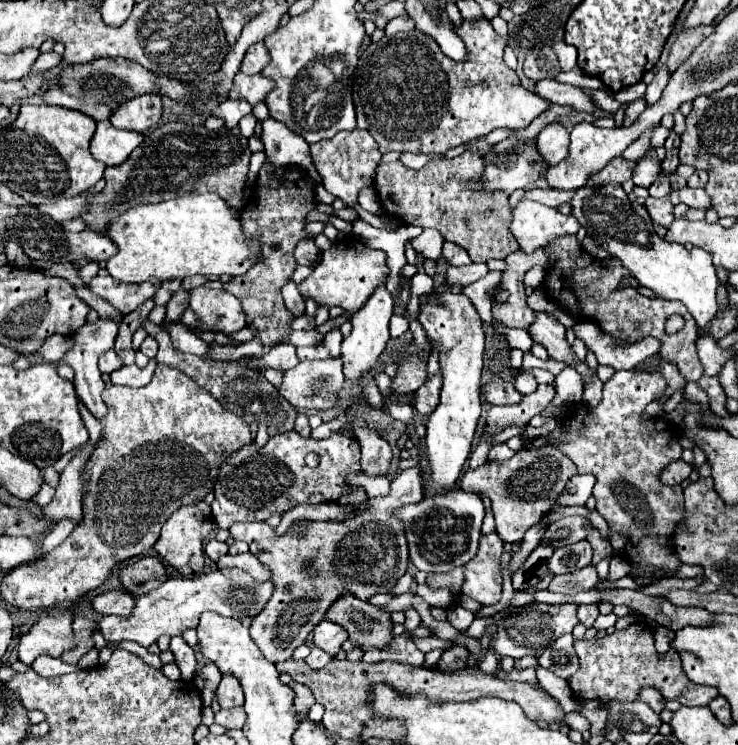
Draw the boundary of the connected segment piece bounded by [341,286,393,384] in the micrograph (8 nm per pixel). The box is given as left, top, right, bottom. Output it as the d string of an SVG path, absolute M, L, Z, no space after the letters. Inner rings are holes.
M385 286L377 288L377 292L373 292L373 296L365 302L365 306L357 314L351 316L353 330L341 344L341 360L345 364L343 372L345 372L347 382L359 384L359 380L365 378L371 372L371 368L377 366L379 356L385 350L385 344L389 340L389 320L391 320L391 316L393 316L393 298L391 298L391 294L387 292Z

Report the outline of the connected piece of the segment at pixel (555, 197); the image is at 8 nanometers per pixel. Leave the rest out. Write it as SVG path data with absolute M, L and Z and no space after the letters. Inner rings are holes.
M547 188L547 190L527 190L527 192L523 194L523 198L529 198L529 200L535 200L535 202L541 202L541 204L545 204L545 206L557 208L557 206L569 202L569 200L573 198L573 194L575 194L575 192L559 192L559 190Z

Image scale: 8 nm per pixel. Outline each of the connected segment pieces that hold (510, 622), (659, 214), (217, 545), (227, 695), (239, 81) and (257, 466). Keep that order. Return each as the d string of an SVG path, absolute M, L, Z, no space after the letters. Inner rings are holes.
M533 602L521 608L515 608L499 622L499 630L493 642L493 650L499 656L511 656L511 658L523 658L523 656L539 656L553 640L573 630L577 624L577 606L575 604L563 604L563 606L551 606Z
M665 196L665 198L647 198L645 200L645 208L647 208L647 212L649 212L649 216L651 216L651 220L655 222L655 224L661 224L661 226L669 226L671 222L673 222L673 214L671 214L671 210L673 210L673 204L669 202L669 198Z
M211 540L207 546L205 546L205 552L207 552L207 556L211 558L211 560L219 560L223 554L227 554L227 550L229 550L229 546L225 544L225 542L217 542L217 540Z
M223 676L217 688L217 702L221 708L235 708L243 706L243 690L233 676Z
M237 72L235 84L229 90L229 100L245 98L251 106L255 106L257 102L265 100L265 96L269 94L269 90L273 90L273 80L267 80L261 74L257 74L257 76L245 76L243 72Z
M291 430L291 432L279 434L279 436L271 436L267 446L263 446L263 448L249 444L249 446L241 448L239 452L231 454L225 460L225 464L221 466L221 472L219 472L215 488L213 488L215 502L211 504L215 522L219 528L229 528L235 522L263 522L271 514L285 514L289 508L295 508L297 504L337 502L343 494L347 494L355 488L355 486L347 484L347 474L361 470L359 460L361 460L361 446L357 444L355 438L349 438L343 432L333 432L329 438L323 438L323 440L313 440L313 438L305 440L295 430ZM309 452L319 456L319 464L315 468L309 468L305 464L305 456Z

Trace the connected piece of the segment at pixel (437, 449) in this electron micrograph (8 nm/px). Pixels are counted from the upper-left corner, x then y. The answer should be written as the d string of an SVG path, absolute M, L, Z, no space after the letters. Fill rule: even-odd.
M443 282L439 288L435 288L435 292L431 292L431 296L439 300L439 304L421 304L417 316L427 332L429 342L439 350L439 366L443 376L441 402L427 422L425 436L429 476L443 492L451 490L461 476L481 416L481 370L485 332L475 306L461 290L463 286L449 286L447 282Z

